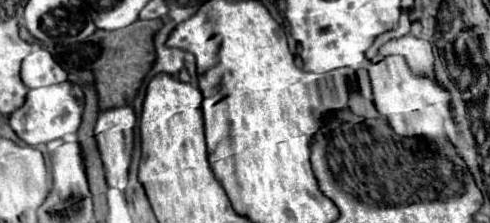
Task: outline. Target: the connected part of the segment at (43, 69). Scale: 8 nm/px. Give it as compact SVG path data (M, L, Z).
M35 45L33 51L23 59L21 65L21 81L25 87L45 87L67 81L65 69L59 67L59 63L53 59L53 55L43 49L41 45Z

